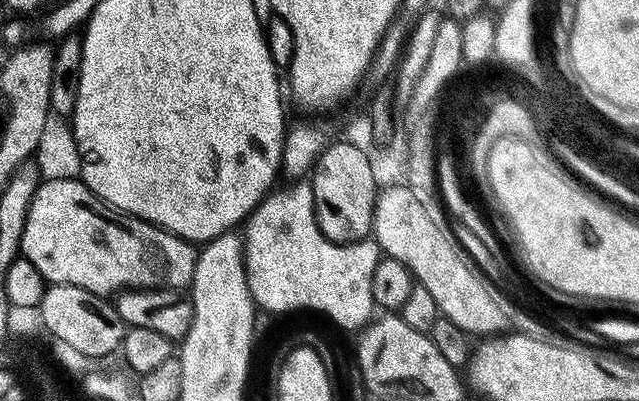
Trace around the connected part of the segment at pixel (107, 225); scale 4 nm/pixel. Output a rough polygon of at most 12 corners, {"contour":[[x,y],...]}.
{"contour":[[42,179],[21,254],[103,297],[189,288],[195,244]]}

